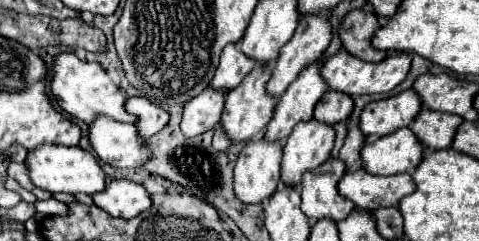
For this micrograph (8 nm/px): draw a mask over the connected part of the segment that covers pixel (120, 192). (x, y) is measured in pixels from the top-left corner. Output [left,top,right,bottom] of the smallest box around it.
[92,180,150,218]

